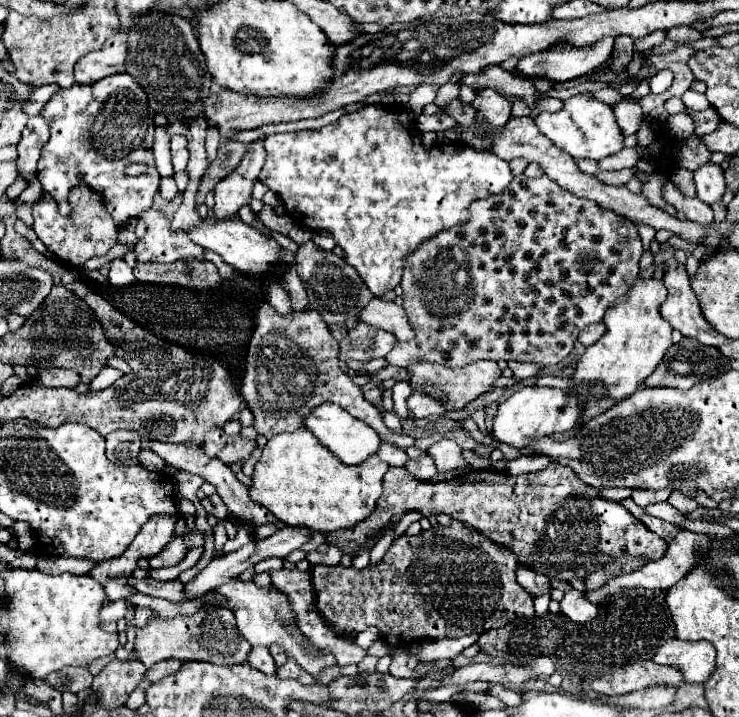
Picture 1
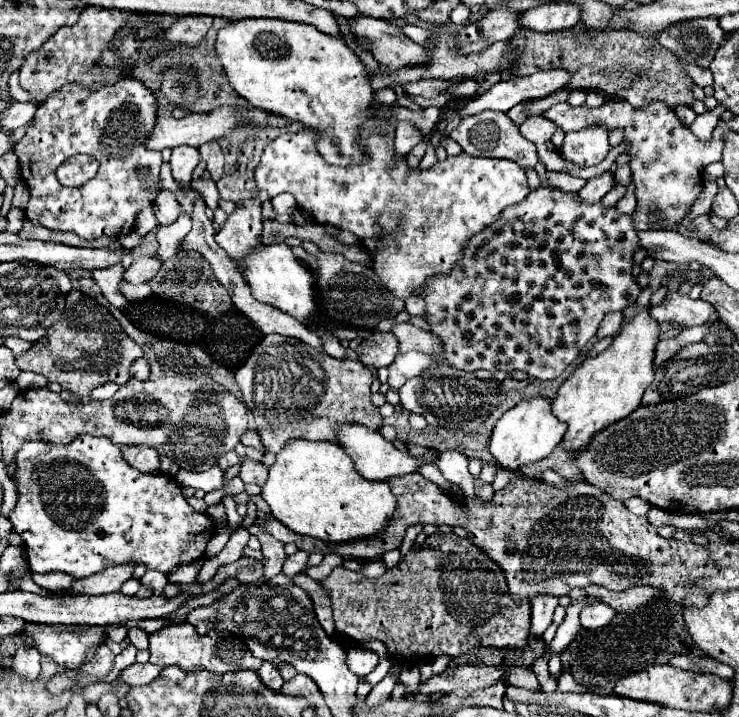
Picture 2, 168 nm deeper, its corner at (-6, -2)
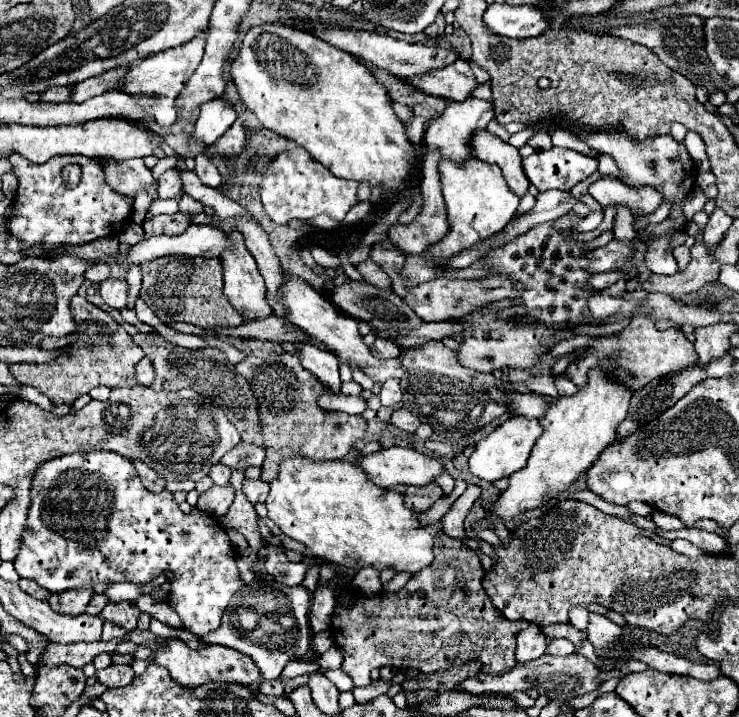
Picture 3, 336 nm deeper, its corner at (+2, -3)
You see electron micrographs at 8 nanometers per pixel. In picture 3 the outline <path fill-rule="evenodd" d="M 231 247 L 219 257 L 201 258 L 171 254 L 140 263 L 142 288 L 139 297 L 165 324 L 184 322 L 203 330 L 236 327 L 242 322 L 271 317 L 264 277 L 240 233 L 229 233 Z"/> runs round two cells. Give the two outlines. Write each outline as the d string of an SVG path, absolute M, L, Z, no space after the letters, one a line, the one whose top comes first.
M229 233L231 247L223 252L219 259L223 267L223 296L228 299L229 305L240 314L245 320L262 320L271 317L273 309L268 304L266 295L267 288L265 286L264 277L257 270L256 260L252 257L252 253L248 251L244 243L244 238L240 233Z
M171 254L140 263L142 288L139 297L165 324L184 322L203 330L236 327L246 321L223 296L223 267L219 257L201 258Z

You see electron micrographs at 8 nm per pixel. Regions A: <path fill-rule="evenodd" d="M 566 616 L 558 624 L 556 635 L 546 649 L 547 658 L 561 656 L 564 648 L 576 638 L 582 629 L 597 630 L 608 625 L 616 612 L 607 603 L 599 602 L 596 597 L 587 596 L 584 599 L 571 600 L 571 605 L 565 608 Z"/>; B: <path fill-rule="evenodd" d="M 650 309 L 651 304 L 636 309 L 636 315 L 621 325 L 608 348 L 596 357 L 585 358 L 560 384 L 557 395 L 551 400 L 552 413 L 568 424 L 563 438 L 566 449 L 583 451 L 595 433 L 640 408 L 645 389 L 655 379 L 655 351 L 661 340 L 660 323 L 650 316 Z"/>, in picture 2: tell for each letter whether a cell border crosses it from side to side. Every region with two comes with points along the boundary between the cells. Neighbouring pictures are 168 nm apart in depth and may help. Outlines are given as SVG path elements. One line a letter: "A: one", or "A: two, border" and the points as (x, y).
A: two, border (598, 602), (588, 604), (579, 613), (578, 620), (583, 628)
B: one

